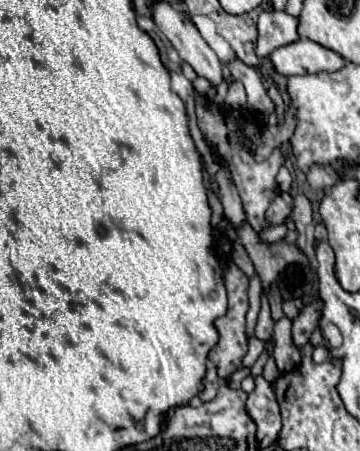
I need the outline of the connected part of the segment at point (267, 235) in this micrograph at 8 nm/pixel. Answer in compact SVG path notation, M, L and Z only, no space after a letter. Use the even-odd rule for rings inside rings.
M271 225L265 228L263 232L259 233L259 237L263 242L276 242L282 239L287 232L287 227L283 225Z

